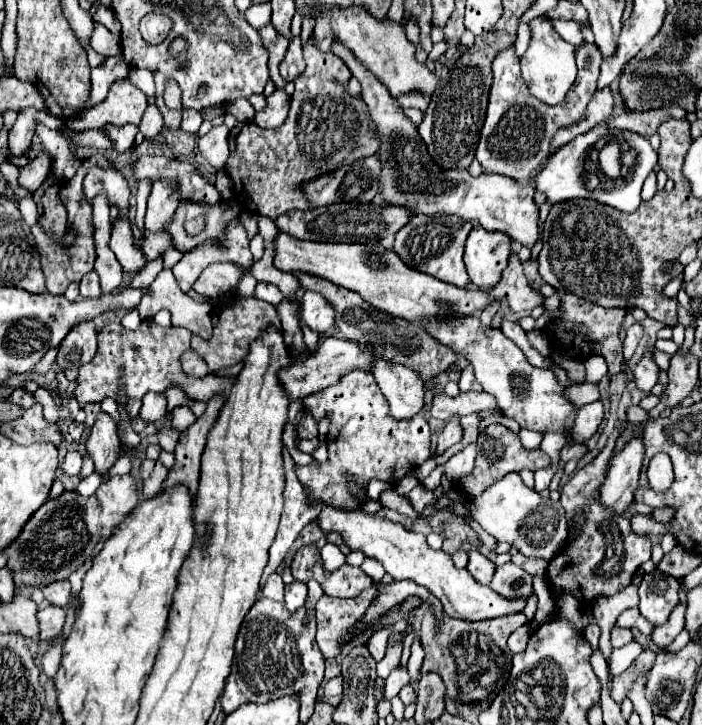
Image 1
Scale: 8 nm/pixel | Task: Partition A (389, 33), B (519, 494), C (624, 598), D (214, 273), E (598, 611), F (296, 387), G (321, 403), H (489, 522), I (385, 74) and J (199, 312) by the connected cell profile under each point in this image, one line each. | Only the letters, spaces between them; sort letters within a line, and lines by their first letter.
A I
B H
C E
D
F
G
J

